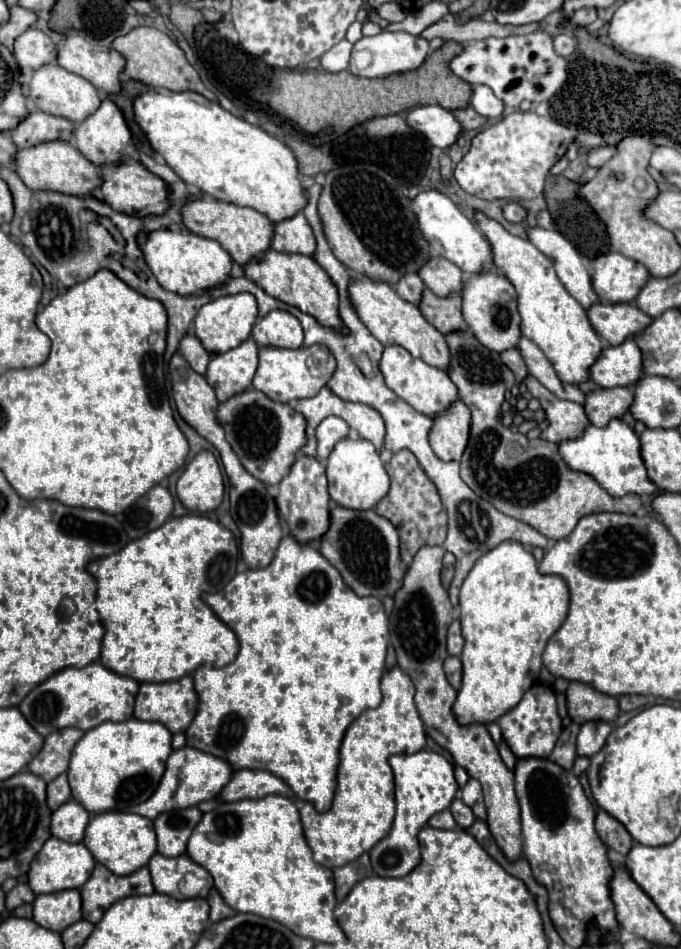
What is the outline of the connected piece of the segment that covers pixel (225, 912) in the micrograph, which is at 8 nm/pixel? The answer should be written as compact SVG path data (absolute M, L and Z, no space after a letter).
M216 888L210 890L208 894L208 904L210 904L210 920L212 922L218 922L222 918L230 918L230 914L236 914L220 896L220 892Z

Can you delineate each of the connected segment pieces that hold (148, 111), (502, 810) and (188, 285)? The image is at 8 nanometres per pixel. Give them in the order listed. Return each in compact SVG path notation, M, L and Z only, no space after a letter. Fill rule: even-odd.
M148 90L134 98L134 116L150 146L190 186L212 198L250 206L280 222L298 214L306 196L298 180L298 162L292 150L276 136L234 116L218 102L198 92Z
M422 546L422 550L418 550L418 554L414 556L412 564L406 570L404 576L404 584L398 590L398 594L394 594L394 610L390 614L390 642L396 650L398 656L398 666L402 672L406 672L414 686L416 686L416 708L420 712L420 718L424 722L424 730L426 734L440 744L442 748L446 748L454 762L458 766L462 766L470 778L478 780L482 784L484 790L484 802L486 802L486 810L488 810L488 828L492 832L492 836L496 838L500 850L508 856L508 860L518 860L522 856L522 834L520 834L520 806L514 794L514 772L508 770L498 754L498 748L494 744L494 740L490 738L490 732L484 724L460 724L452 712L452 704L456 700L456 690L450 686L450 682L446 680L444 674L444 660L448 656L446 652L446 630L452 622L452 604L448 600L448 592L444 590L442 582L440 582L440 570L442 570L442 558L444 558L444 550L440 546Z
M162 228L162 230L138 234L138 246L140 246L152 274L160 282L160 286L170 292L190 296L198 288L206 290L210 286L224 284L230 278L232 258L220 244L216 244L216 240L202 238L192 232L182 232L182 230L172 232L168 228Z

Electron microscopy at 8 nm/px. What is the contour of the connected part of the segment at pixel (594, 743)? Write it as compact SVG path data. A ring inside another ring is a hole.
M602 720L584 722L580 728L580 734L578 734L578 742L576 742L578 756L588 756L588 758L594 756L604 746L610 730L612 730L612 726Z

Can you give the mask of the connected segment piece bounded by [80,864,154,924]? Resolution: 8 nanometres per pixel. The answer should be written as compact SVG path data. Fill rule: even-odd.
M96 864L90 880L80 888L82 914L92 924L100 922L102 914L118 900L134 894L152 894L152 878L148 868L140 868L130 876L116 876L106 866Z

